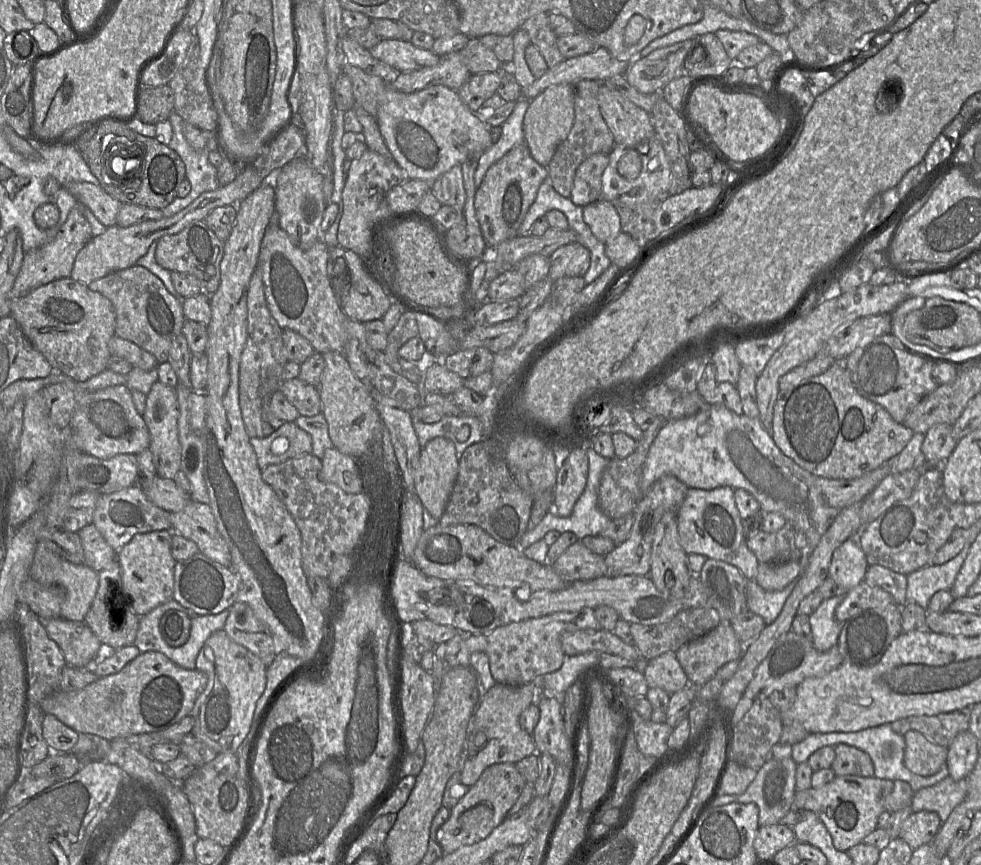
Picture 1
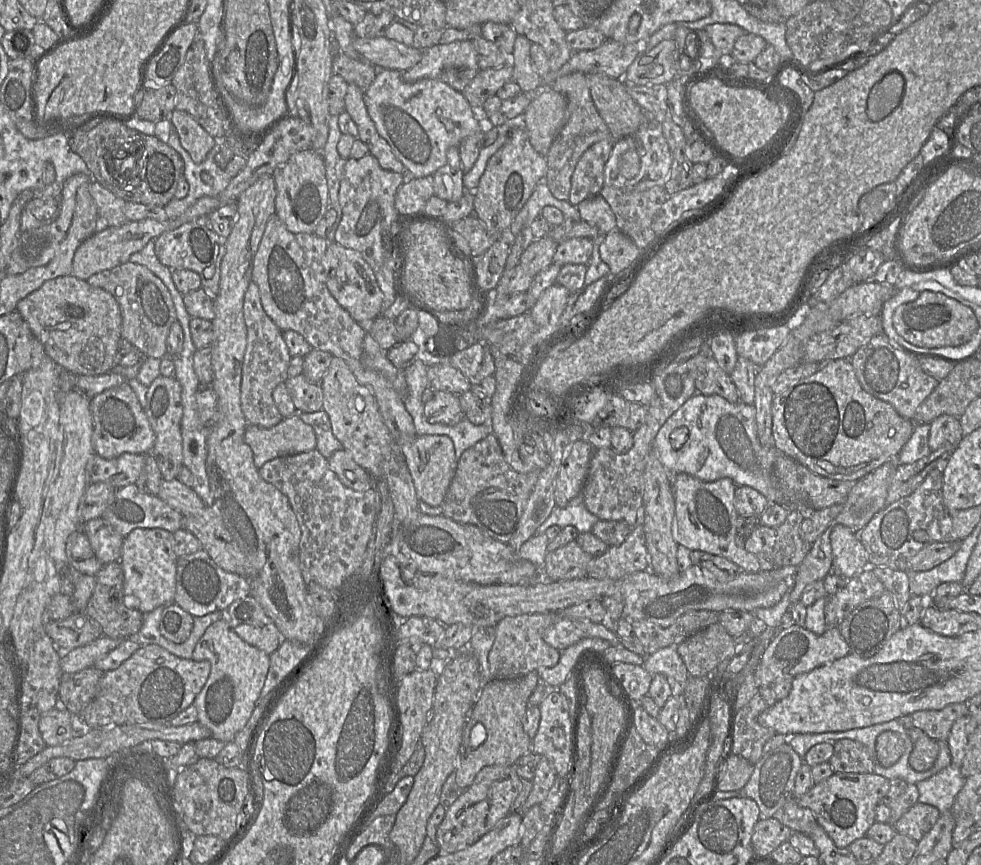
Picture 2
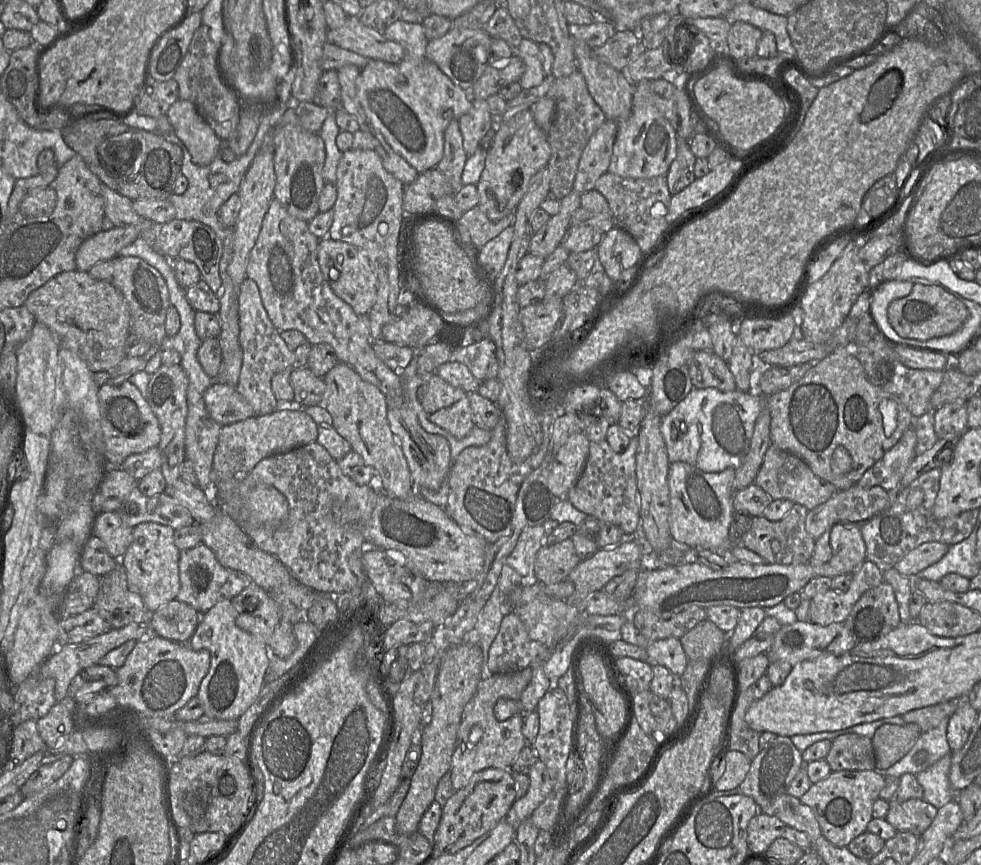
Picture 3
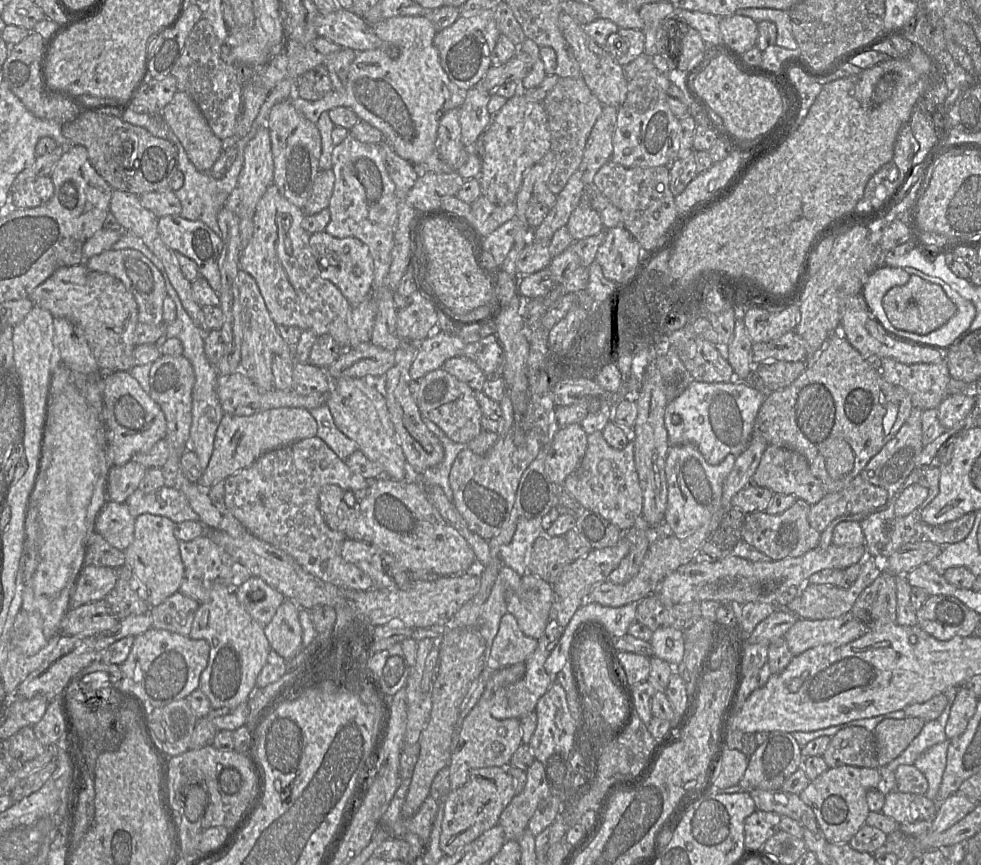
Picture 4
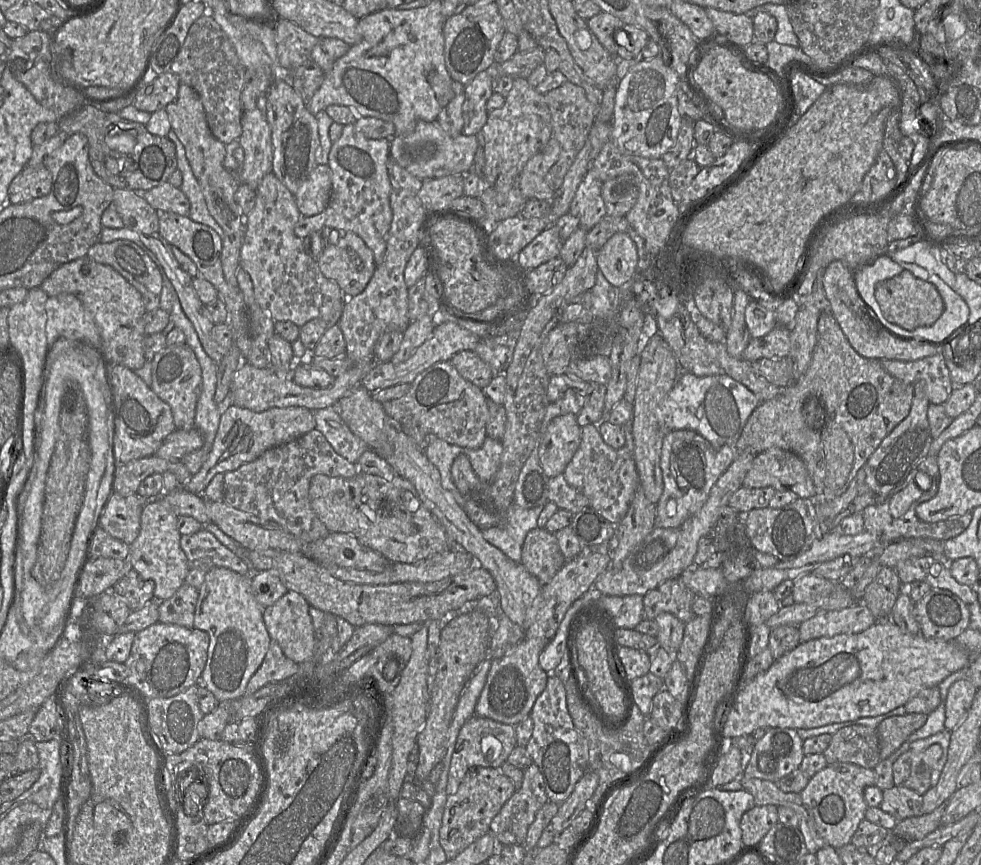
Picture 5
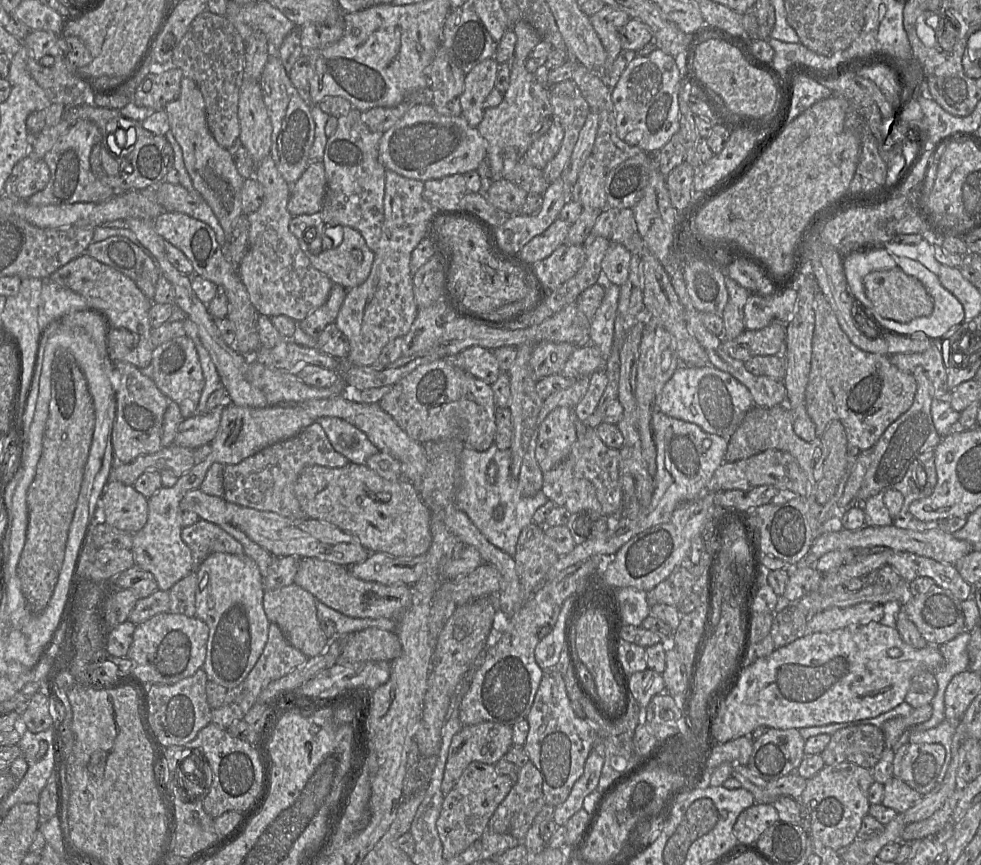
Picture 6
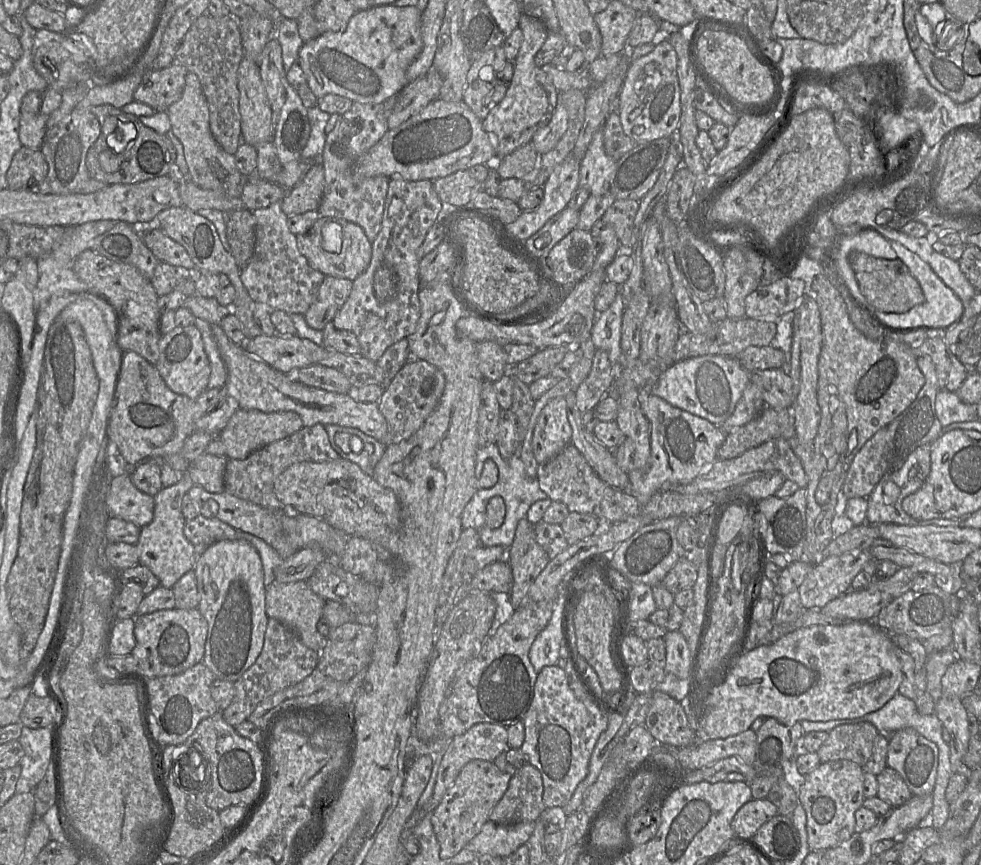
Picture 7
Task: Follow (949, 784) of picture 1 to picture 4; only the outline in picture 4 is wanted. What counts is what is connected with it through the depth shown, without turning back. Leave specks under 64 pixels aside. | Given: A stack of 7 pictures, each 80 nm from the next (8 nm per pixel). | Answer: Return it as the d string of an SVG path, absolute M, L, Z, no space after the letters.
M949 740L934 745L921 754L914 765L928 781L926 797L935 801L946 768Z

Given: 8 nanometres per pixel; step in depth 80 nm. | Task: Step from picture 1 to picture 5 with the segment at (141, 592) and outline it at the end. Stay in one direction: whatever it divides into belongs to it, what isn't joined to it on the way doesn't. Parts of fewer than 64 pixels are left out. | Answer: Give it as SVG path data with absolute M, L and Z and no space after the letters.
M156 497L147 501L141 514L140 532L129 546L130 568L143 580L155 583L154 600L158 602L172 597L184 584L188 574L188 560L180 545L181 534L177 529L177 519L164 499Z

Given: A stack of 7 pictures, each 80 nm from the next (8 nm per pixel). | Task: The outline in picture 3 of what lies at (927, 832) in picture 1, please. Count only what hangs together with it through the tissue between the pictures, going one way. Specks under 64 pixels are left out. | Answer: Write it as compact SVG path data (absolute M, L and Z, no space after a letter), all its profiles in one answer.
M921 798L903 802L890 801L886 820L899 832L912 832L917 836L924 833L936 817L938 809Z

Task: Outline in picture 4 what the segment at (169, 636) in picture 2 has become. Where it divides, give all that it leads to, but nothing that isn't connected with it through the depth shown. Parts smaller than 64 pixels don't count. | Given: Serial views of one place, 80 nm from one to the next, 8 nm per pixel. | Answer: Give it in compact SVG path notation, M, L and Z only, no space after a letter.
M177 591L150 609L152 627L189 636L199 603Z

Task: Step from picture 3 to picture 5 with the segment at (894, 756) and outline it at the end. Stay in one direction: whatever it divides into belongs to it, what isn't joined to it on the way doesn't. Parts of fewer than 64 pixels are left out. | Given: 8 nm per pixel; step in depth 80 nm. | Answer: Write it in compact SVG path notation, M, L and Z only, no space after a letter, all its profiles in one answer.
M907 713L884 719L877 726L881 760L889 758L898 750L911 734L925 724L927 718L927 714Z

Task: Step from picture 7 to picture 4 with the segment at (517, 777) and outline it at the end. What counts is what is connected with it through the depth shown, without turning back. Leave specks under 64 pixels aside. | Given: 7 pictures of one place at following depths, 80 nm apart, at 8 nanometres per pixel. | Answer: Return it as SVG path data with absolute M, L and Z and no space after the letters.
M534 760L526 771L526 784L520 794L515 795L501 813L498 824L507 840L519 840L527 829L539 803L550 794L543 764Z

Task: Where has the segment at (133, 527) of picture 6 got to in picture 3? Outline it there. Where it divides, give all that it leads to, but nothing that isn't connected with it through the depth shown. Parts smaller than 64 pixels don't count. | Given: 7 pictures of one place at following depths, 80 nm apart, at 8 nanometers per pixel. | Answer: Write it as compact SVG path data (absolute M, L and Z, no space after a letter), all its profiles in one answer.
M117 511L102 512L94 519L92 535L100 538L108 553L120 561L133 540L133 528L122 521Z

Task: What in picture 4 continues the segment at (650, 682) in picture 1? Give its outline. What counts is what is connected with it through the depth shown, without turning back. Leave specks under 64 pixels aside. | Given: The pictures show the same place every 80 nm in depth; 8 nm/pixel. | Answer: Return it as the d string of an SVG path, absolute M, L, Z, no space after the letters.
M660 627L653 632L649 640L653 656L668 662L677 667L684 654L683 631L672 627Z

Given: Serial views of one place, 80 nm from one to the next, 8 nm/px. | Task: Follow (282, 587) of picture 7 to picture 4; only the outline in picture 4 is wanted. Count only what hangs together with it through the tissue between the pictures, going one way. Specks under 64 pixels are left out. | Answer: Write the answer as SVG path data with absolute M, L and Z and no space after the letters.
M285 599L272 620L264 627L270 647L286 661L292 660L302 649L302 627L299 621L300 607Z

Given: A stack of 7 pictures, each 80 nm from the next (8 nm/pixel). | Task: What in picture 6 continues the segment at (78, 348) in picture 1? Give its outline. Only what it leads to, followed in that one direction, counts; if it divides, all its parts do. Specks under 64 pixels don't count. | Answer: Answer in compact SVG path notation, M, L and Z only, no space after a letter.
M84 253L57 269L50 280L81 295L89 308L105 319L107 324L107 350L113 362L128 362L139 369L150 366L154 347L150 341L152 326L149 310L153 304L135 282Z

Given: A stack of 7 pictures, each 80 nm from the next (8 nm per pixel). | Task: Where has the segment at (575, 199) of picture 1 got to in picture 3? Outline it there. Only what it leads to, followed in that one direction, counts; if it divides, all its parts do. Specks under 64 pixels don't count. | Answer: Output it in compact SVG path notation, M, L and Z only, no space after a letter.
M606 119L594 132L579 159L573 190L582 194L595 188L597 179L607 172L617 135L617 122Z

